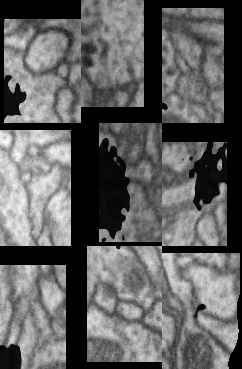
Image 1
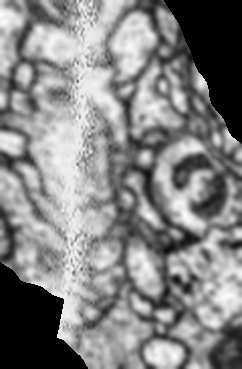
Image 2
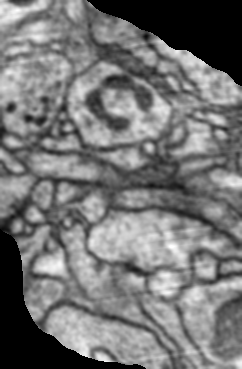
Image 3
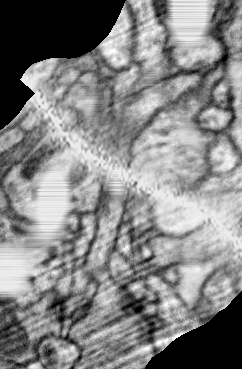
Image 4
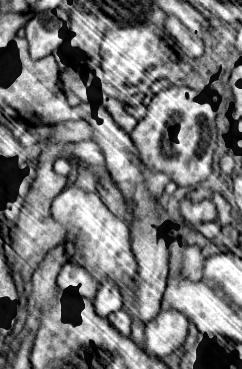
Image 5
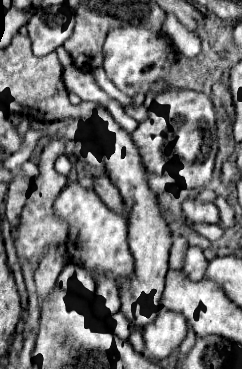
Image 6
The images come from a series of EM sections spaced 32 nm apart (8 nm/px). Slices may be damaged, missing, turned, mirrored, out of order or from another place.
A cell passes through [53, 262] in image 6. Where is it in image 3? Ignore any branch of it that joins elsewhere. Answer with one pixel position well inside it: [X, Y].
[165, 313]

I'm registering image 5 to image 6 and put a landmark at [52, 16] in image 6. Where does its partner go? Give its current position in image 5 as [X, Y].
[49, 19]

